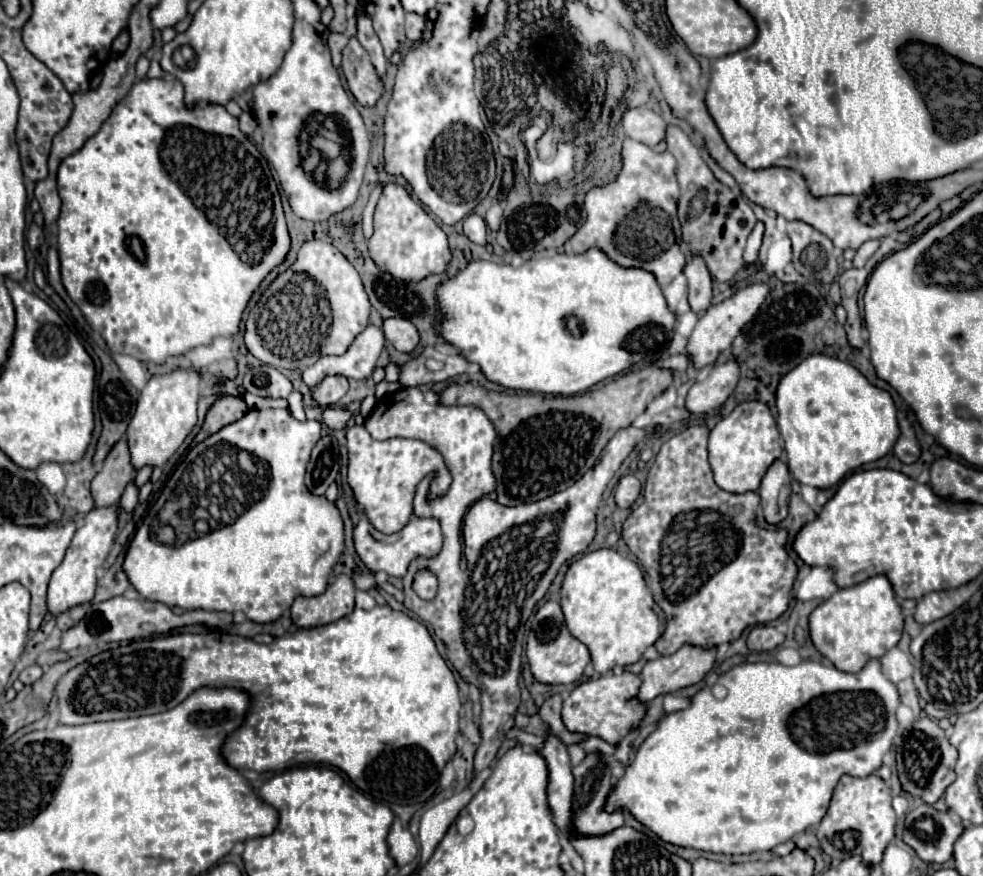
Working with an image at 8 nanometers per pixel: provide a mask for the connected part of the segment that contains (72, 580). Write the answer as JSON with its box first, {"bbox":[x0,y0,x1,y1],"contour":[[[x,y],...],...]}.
{"bbox":[46,509,116,615],"contour":[[[94,509],[86,515],[84,527],[80,527],[72,539],[72,543],[66,549],[64,561],[58,565],[58,569],[52,573],[52,579],[48,583],[48,597],[46,597],[46,607],[50,615],[60,615],[76,605],[88,603],[94,597],[96,591],[96,571],[104,563],[116,535],[116,509]]]}

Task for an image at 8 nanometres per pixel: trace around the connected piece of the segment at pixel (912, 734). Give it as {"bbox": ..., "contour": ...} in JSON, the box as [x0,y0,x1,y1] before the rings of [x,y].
{"bbox":[896,717,958,803],"contour":[[[920,717],[910,727],[906,727],[902,731],[902,741],[902,747],[896,747],[896,763],[902,789],[924,799],[926,803],[936,803],[956,777],[954,765],[958,751],[950,745],[944,731],[930,717]]]}

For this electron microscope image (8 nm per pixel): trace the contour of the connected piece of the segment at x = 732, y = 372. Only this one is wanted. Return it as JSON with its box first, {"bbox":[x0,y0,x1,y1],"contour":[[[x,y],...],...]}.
{"bbox":[686,355,740,413],"contour":[[[726,355],[722,363],[714,363],[708,369],[706,379],[692,385],[686,397],[686,407],[690,413],[708,413],[720,409],[724,401],[732,395],[740,379],[740,365],[734,355]]]}

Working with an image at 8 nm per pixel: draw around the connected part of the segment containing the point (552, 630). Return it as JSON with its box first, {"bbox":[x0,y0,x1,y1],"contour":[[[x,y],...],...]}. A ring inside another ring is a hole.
{"bbox":[526,601,590,683],"contour":[[[546,601],[534,615],[532,621],[532,631],[528,635],[528,643],[526,643],[526,657],[528,657],[528,665],[532,675],[536,677],[536,681],[540,683],[574,683],[580,679],[584,667],[590,661],[590,653],[588,647],[582,645],[578,639],[574,639],[564,623],[564,615],[562,609],[558,605],[558,601]]]}

